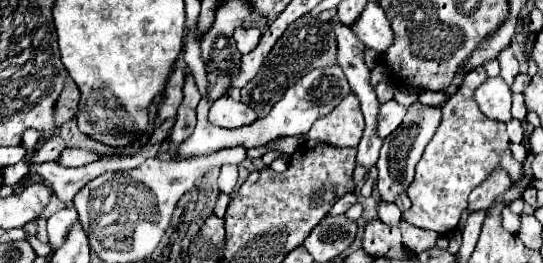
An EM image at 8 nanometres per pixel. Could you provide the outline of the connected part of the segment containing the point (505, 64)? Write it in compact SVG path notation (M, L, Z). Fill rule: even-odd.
M512 47L504 49L504 53L500 53L498 61L500 61L500 77L502 77L508 85L512 85L514 77L518 75L518 61L516 61L516 57L514 57L514 53L512 53Z

